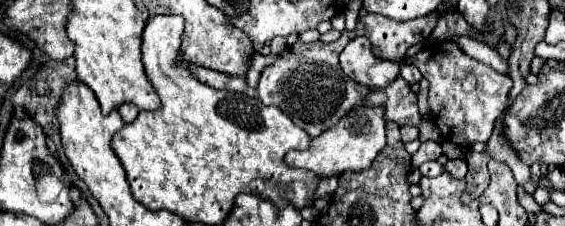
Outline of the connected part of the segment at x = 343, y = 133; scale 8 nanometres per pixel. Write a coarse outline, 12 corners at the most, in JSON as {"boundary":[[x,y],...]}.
{"boundary":[[356,107],[286,163],[364,171],[386,145],[384,107]]}

